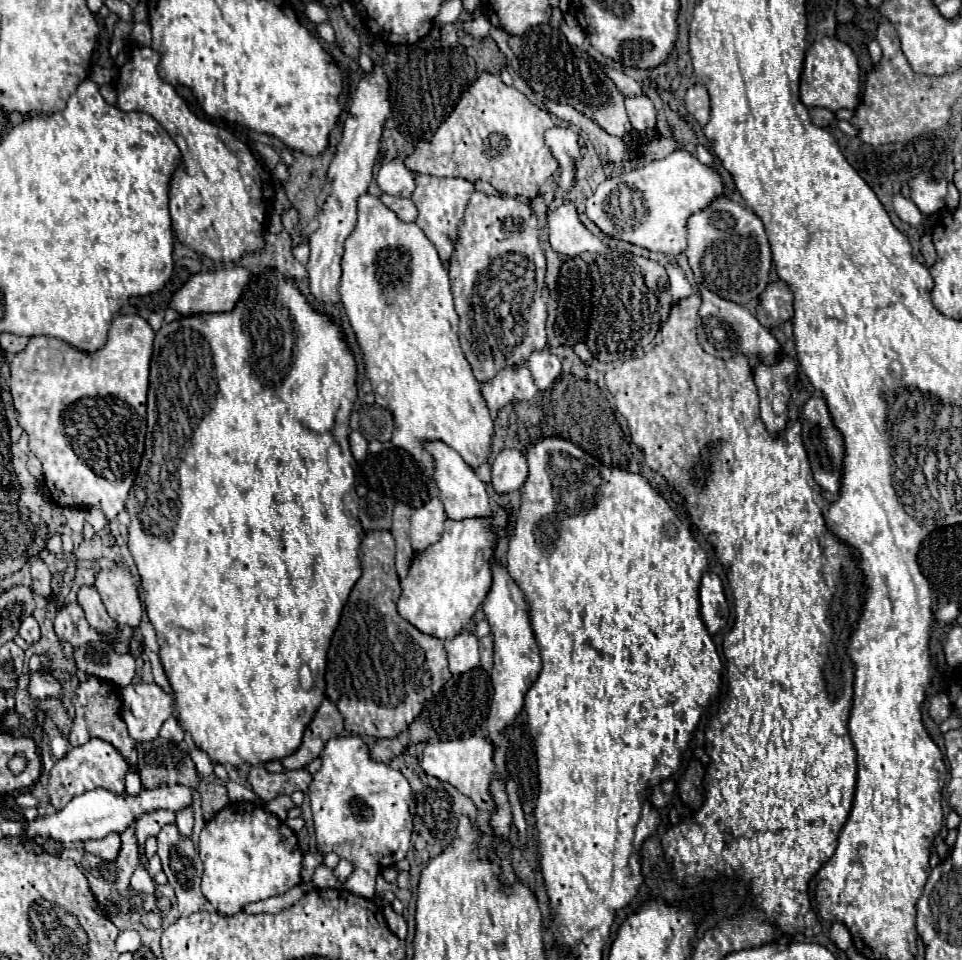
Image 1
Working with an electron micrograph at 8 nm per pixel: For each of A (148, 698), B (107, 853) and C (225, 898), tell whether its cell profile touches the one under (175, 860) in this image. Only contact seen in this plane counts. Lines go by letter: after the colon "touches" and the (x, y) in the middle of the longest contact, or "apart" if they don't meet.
A: apart
B: apart
C: touches (201, 878)

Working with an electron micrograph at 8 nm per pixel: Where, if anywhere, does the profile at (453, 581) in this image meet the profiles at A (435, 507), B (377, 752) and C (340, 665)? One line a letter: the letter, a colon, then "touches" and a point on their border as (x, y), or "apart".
A: touches (436, 541)
B: apart
C: touches (408, 620)

